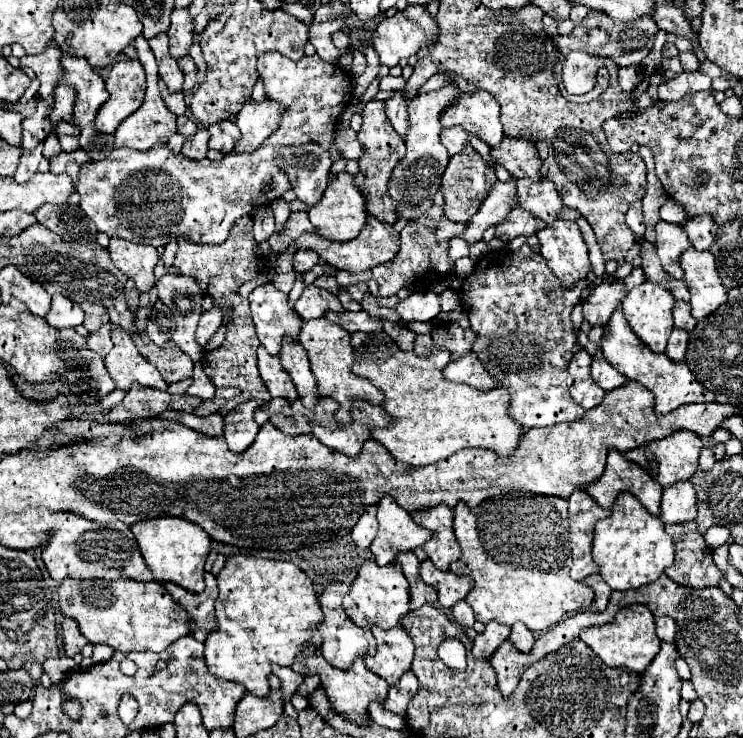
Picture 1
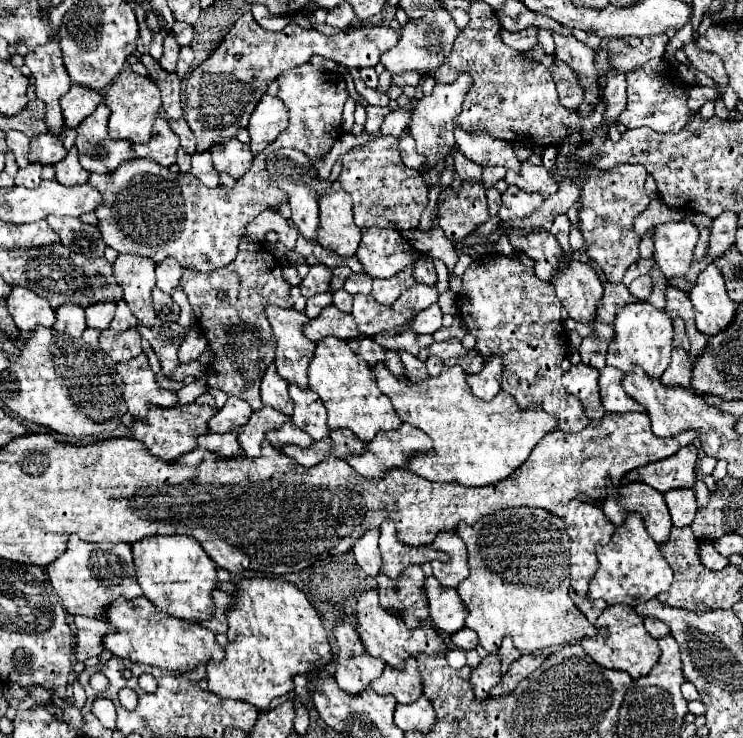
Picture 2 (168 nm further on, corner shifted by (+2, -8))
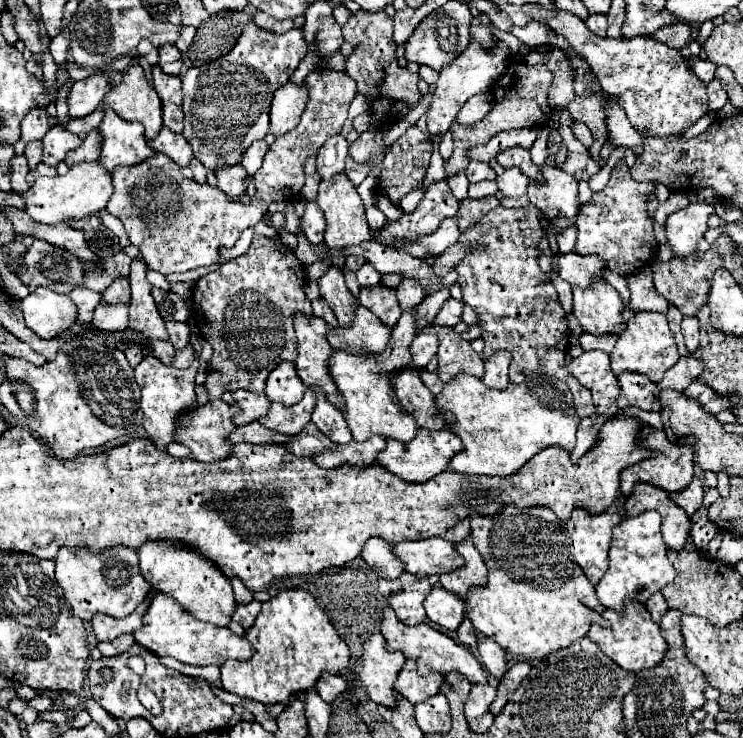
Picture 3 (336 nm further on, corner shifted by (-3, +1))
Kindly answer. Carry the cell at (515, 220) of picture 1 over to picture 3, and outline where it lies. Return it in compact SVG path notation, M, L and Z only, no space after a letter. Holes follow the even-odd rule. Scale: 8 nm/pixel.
M577 252L559 254L559 276L571 286L587 286L593 276L601 276L605 260L599 256L579 256Z

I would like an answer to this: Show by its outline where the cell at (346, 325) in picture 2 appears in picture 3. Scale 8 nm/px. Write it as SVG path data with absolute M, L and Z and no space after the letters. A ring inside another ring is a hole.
M357 304L355 320L349 326L337 326L327 332L327 340L335 350L381 354L391 336L391 328L381 324L371 310Z

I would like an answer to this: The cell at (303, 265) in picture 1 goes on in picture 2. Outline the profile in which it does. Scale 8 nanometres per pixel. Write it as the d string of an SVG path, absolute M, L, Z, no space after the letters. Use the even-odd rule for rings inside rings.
M316 263L316 265L310 267L308 275L304 277L304 281L300 285L300 291L302 291L304 297L312 297L312 295L330 291L330 279L332 279L332 269Z

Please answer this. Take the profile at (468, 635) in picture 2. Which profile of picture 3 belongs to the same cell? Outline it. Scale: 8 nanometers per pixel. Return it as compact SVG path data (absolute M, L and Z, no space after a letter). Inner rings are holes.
M463 618L463 622L461 622L461 626L457 628L457 636L459 636L459 642L463 644L463 646L467 646L469 650L477 650L477 638L475 638L475 628L473 628L473 624L471 624L471 620L469 618Z

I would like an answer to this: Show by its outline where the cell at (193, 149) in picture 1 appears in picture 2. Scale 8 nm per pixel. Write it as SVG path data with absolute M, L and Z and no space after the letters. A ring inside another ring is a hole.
M194 153L192 155L192 171L194 177L198 177L206 187L218 187L220 179L218 179L218 171L212 165L210 153Z

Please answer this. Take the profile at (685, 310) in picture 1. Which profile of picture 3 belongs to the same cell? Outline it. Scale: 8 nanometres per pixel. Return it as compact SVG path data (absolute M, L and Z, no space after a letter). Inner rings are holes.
M685 316L681 322L681 332L685 338L687 350L693 354L695 348L699 346L699 320L695 320L695 316Z

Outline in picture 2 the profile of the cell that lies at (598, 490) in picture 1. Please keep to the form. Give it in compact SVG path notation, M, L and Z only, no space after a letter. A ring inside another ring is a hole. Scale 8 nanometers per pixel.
M630 483L620 486L618 491L610 489L608 499L602 503L602 511L616 527L624 523L628 513L640 513L650 537L658 545L670 539L672 521L664 503L664 495L648 485Z

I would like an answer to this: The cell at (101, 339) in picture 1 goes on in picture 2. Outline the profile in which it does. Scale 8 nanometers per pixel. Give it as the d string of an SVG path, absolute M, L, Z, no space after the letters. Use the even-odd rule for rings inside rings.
M104 329L100 335L100 349L108 353L114 361L130 361L142 353L140 345L142 337L138 329L128 329L122 333L114 333L110 329Z

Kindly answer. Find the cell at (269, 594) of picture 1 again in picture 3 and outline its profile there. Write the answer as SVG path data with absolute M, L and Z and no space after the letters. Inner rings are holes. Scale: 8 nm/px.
M287 588L277 592L271 600L263 602L263 608L259 616L255 618L255 624L245 630L245 638L251 644L253 656L251 660L227 660L221 666L221 684L227 692L233 692L243 698L251 698L263 704L277 704L277 702L287 702L289 694L299 692L299 690L309 690L317 682L317 678L323 672L339 674L347 664L349 664L349 650L347 644L341 640L337 634L335 626L327 618L327 614L319 608L315 598L303 590L303 588Z

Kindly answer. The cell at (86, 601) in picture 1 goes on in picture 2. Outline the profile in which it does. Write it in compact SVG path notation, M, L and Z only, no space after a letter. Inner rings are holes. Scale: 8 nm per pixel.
M138 597L138 601L114 601L114 605L110 605L110 613L106 613L106 621L114 625L118 633L108 635L104 639L104 647L114 655L126 657L134 663L146 663L160 669L186 673L202 663L220 663L224 659L224 649L216 643L212 631L198 623L178 621L168 613L160 613L146 597Z

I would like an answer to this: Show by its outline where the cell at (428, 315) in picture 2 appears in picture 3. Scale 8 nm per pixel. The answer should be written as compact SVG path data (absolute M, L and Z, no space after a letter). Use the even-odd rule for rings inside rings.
M453 298L445 300L439 314L435 316L433 324L443 324L443 326L455 326L459 320L461 320L461 308L463 308L463 302L457 302Z

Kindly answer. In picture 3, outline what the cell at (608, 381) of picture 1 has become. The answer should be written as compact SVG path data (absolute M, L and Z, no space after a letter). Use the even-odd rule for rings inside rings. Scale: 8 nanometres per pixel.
M621 372L617 376L617 380L619 380L619 386L621 386L617 406L621 410L635 406L635 408L641 408L641 410L661 412L661 404L657 400L659 388L657 388L657 384L647 380L647 376L637 374L637 372Z

